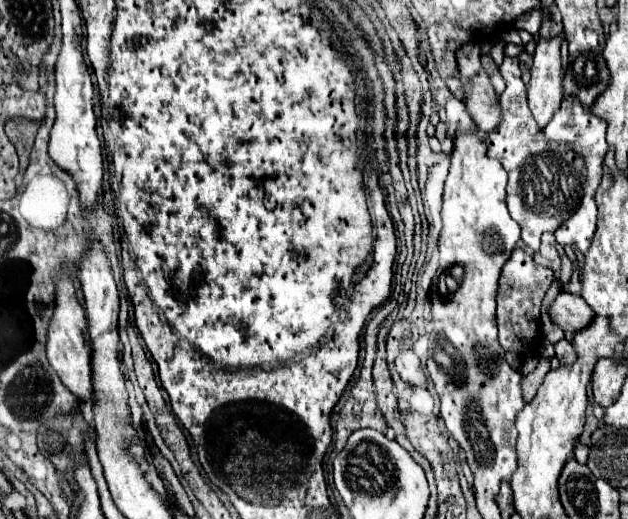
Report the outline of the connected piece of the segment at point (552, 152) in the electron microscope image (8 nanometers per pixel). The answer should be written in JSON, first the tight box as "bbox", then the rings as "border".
{"bbox":[485,57,585,251],"border":[[[505,57],[499,67],[507,83],[507,89],[499,97],[503,109],[501,125],[485,139],[487,155],[497,159],[509,173],[507,183],[507,207],[511,217],[521,225],[521,239],[533,251],[539,249],[541,235],[545,231],[557,231],[557,225],[571,217],[581,205],[581,189],[585,183],[585,161],[569,149],[569,145],[557,145],[543,135],[543,129],[535,123],[527,105],[527,87],[521,81],[521,69],[517,57]]]}

